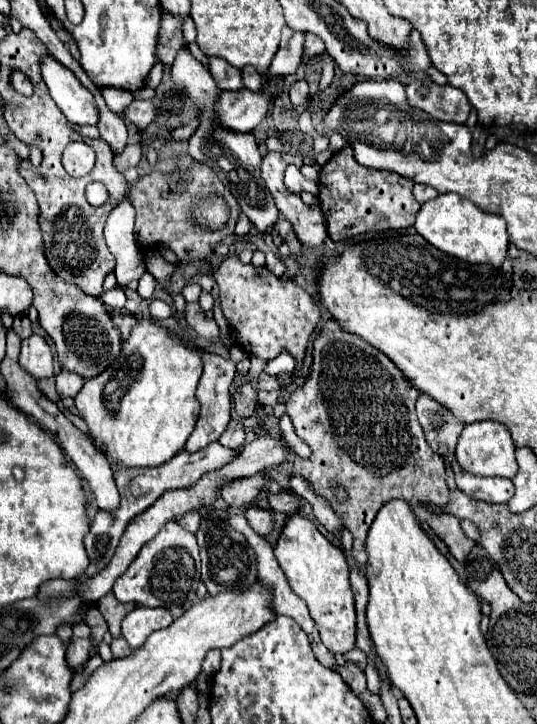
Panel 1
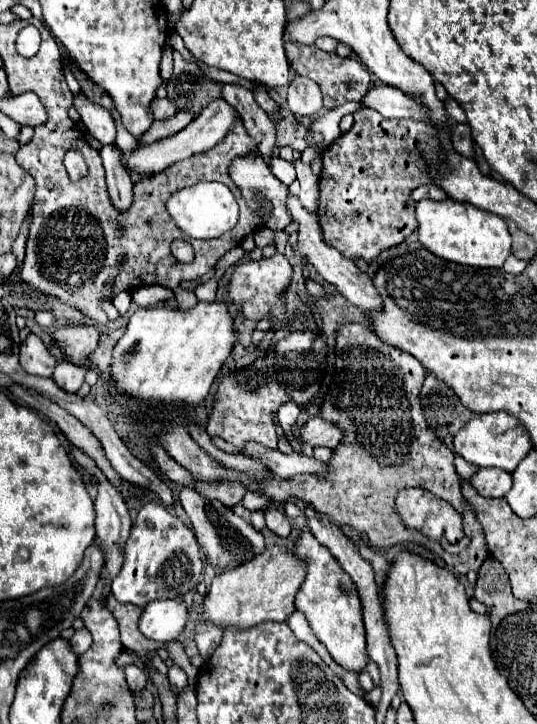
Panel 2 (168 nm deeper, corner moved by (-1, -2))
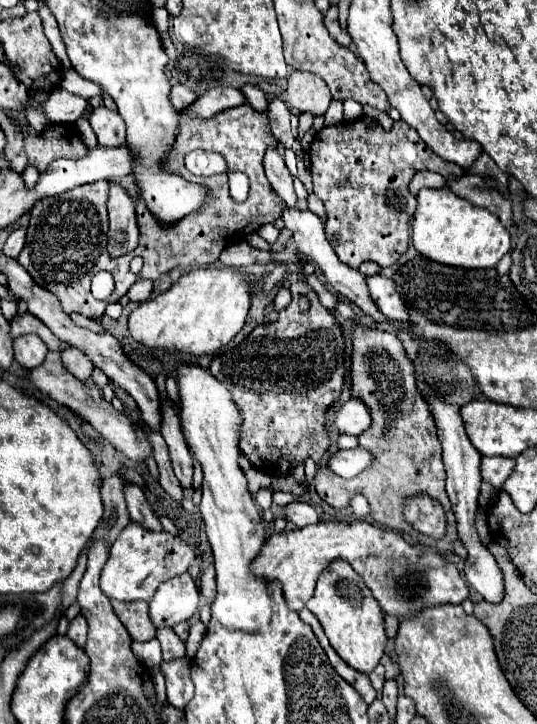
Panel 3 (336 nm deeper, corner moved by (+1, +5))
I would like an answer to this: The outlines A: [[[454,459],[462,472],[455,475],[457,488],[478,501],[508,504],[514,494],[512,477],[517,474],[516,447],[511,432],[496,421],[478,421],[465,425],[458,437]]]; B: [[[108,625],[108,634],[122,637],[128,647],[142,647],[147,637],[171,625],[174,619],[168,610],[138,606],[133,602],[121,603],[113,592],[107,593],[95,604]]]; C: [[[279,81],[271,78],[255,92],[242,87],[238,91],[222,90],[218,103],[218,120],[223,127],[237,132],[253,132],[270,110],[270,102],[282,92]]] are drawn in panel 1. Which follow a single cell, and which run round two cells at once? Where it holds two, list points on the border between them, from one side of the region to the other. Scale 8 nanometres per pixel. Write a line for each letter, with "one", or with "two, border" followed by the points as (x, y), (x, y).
A: two, border (462, 472), (466, 471), (478, 476), (506, 477), (511, 480)
B: two, border (138, 606), (122, 619), (119, 625), (120, 635)
C: one

